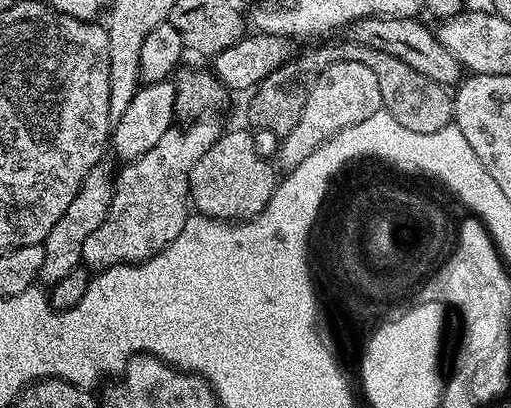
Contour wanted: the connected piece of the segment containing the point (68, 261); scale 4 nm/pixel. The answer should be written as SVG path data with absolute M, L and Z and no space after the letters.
M110 160L98 161L93 167L93 171L89 171L89 175L85 175L77 195L73 195L73 203L69 203L65 215L61 215L61 219L57 219L57 223L53 223L53 231L49 231L47 238L42 241L45 263L41 263L38 278L40 282L48 281L49 284L55 285L58 281L65 280L75 268L80 268L85 239L89 239L89 235L93 235L93 231L97 231L97 227L101 227L105 215L109 215L109 207L115 194L113 182L117 176L117 165L114 160L111 160L112 162Z

